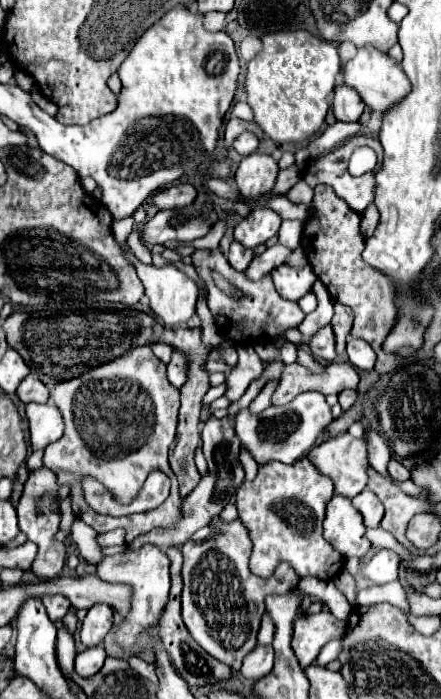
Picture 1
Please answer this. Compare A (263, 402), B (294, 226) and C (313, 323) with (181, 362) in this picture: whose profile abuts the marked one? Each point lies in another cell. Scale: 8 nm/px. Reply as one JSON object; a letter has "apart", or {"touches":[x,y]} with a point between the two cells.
{"A":"apart","B":"apart","C":"apart"}

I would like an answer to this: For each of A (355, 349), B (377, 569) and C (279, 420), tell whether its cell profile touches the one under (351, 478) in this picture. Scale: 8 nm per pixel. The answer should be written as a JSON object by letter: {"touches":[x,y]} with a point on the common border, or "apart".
{"A":"apart","B":"apart","C":{"touches":[314,446]}}

